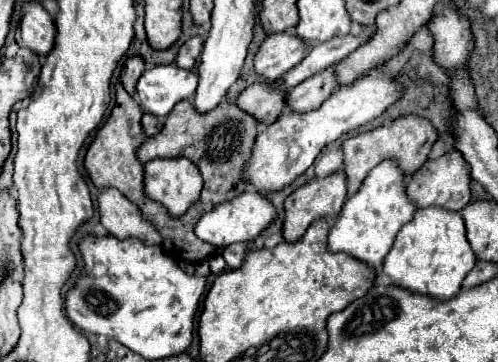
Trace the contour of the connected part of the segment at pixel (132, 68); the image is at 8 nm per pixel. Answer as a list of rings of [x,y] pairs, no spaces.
[[[134,56],[134,58],[128,58],[128,60],[124,62],[120,82],[122,82],[122,86],[126,88],[126,92],[128,92],[130,96],[136,94],[136,82],[138,82],[138,78],[142,76],[142,72],[144,72],[144,62],[142,62],[142,58]]]

